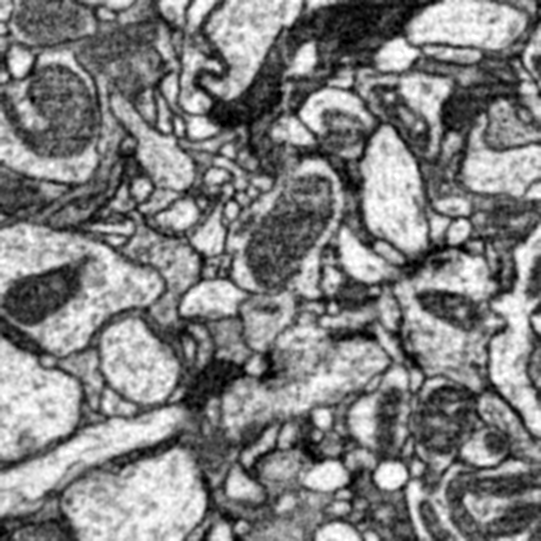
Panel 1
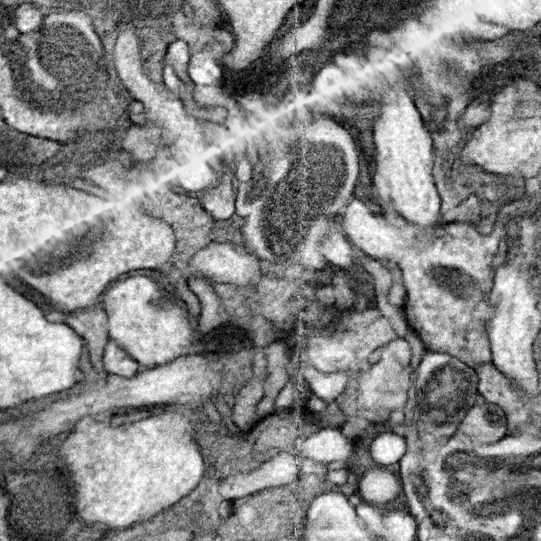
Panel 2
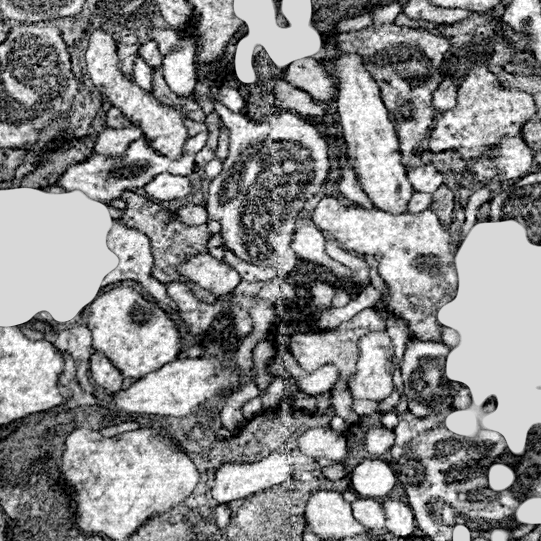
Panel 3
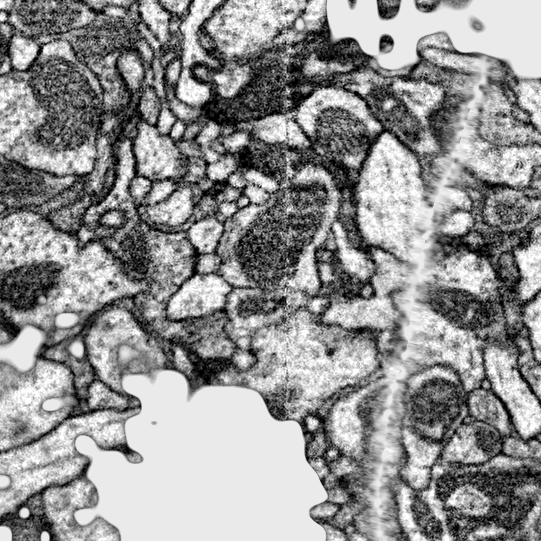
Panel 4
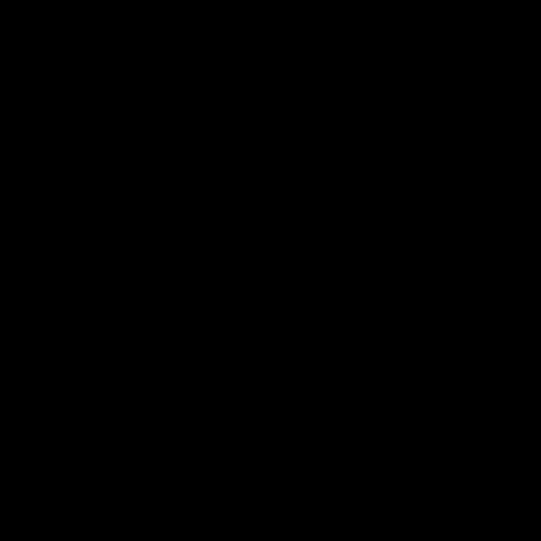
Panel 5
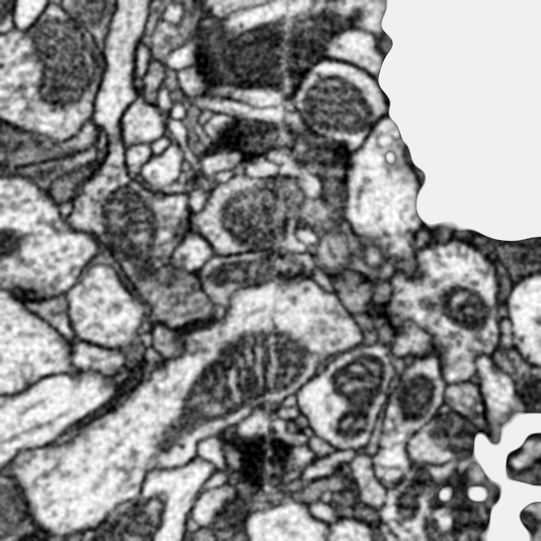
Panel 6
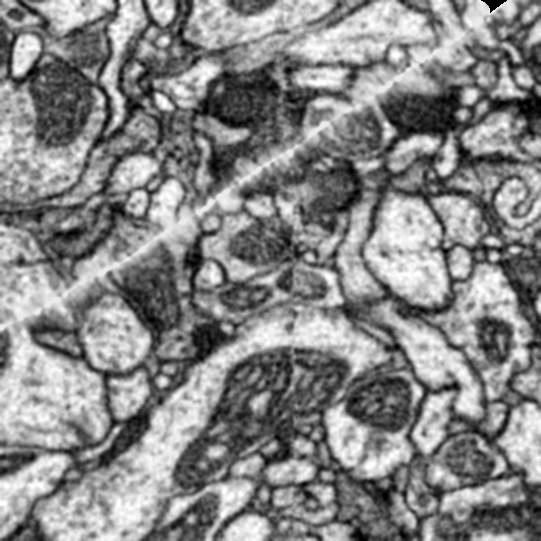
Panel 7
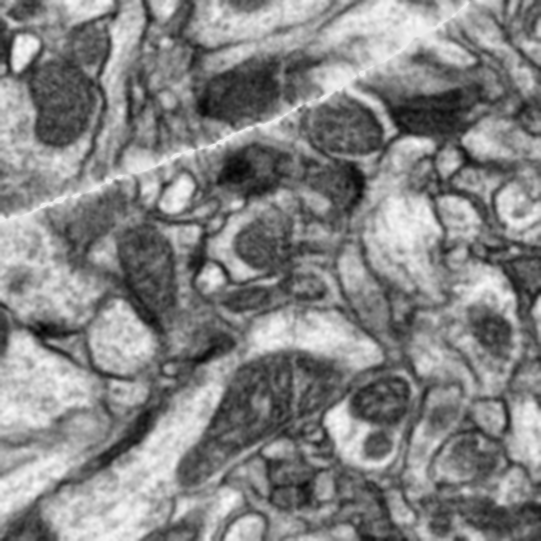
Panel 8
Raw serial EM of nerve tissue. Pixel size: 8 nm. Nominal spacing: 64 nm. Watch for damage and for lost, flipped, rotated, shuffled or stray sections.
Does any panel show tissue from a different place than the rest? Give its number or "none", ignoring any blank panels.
none

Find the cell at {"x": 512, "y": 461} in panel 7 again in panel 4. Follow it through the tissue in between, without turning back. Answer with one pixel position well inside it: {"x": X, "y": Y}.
{"x": 526, "y": 410}

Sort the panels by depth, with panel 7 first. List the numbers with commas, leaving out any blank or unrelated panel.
7, 8, 6, 4, 1, 2, 3

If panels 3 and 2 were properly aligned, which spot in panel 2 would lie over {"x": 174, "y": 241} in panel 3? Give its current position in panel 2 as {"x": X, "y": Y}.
{"x": 199, "y": 233}

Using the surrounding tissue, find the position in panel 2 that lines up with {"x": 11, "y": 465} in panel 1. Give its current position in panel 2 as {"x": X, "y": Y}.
{"x": 9, "y": 416}

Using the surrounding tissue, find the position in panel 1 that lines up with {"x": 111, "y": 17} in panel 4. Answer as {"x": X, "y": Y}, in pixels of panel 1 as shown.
{"x": 109, "y": 25}

